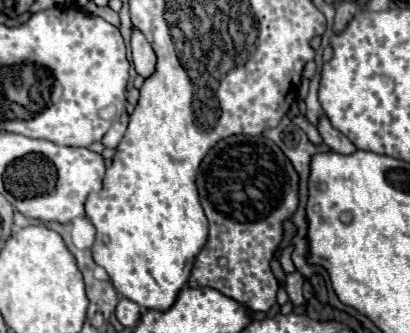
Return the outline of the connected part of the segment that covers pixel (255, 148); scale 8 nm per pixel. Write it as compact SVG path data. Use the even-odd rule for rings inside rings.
M232 136L220 140L202 160L196 186L200 194L200 204L210 222L210 234L194 260L194 268L188 280L190 288L214 288L224 296L240 302L252 312L268 312L276 302L278 282L272 274L270 260L274 250L282 240L282 222L290 218L290 214L298 208L298 174L292 168L290 160L282 154L282 150L264 136ZM224 256L228 260L226 266L218 266L216 260Z

